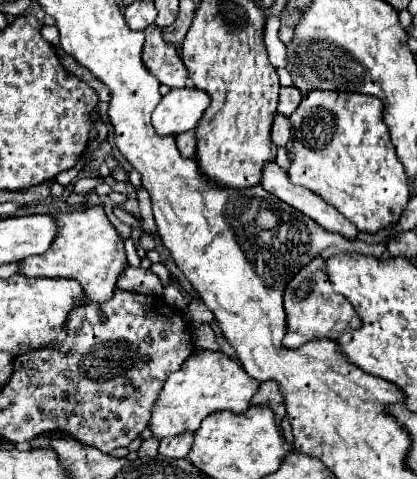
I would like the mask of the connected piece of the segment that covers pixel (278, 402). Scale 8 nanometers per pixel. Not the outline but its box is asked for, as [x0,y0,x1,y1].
[251,381,285,425]

